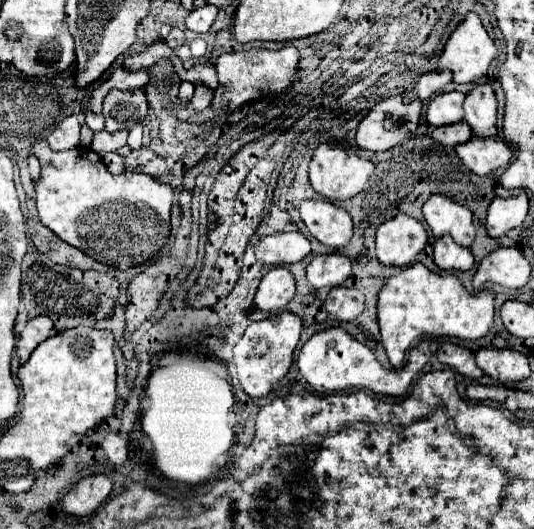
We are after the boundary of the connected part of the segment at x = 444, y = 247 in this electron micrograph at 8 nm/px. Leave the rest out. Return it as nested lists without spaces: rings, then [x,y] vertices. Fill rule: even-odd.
[[[443,235],[433,245],[435,265],[443,271],[469,271],[473,267],[473,255],[467,247],[459,247],[449,235]]]

